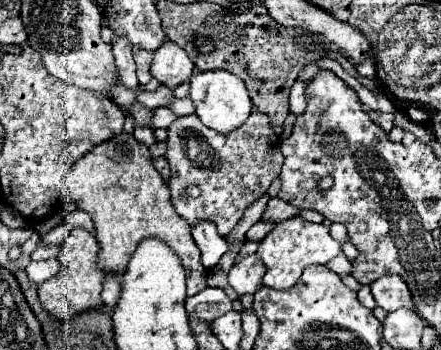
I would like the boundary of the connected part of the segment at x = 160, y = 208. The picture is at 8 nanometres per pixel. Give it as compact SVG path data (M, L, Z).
M119 134L111 142L103 142L85 154L65 178L61 186L61 198L77 204L85 210L95 226L95 238L99 242L97 266L105 274L115 274L121 278L131 260L131 254L145 238L159 238L179 256L187 274L187 296L203 290L207 270L201 264L201 252L191 238L191 226L185 218L175 214L169 198L169 188L159 172L151 164L149 148L137 142L131 134Z

